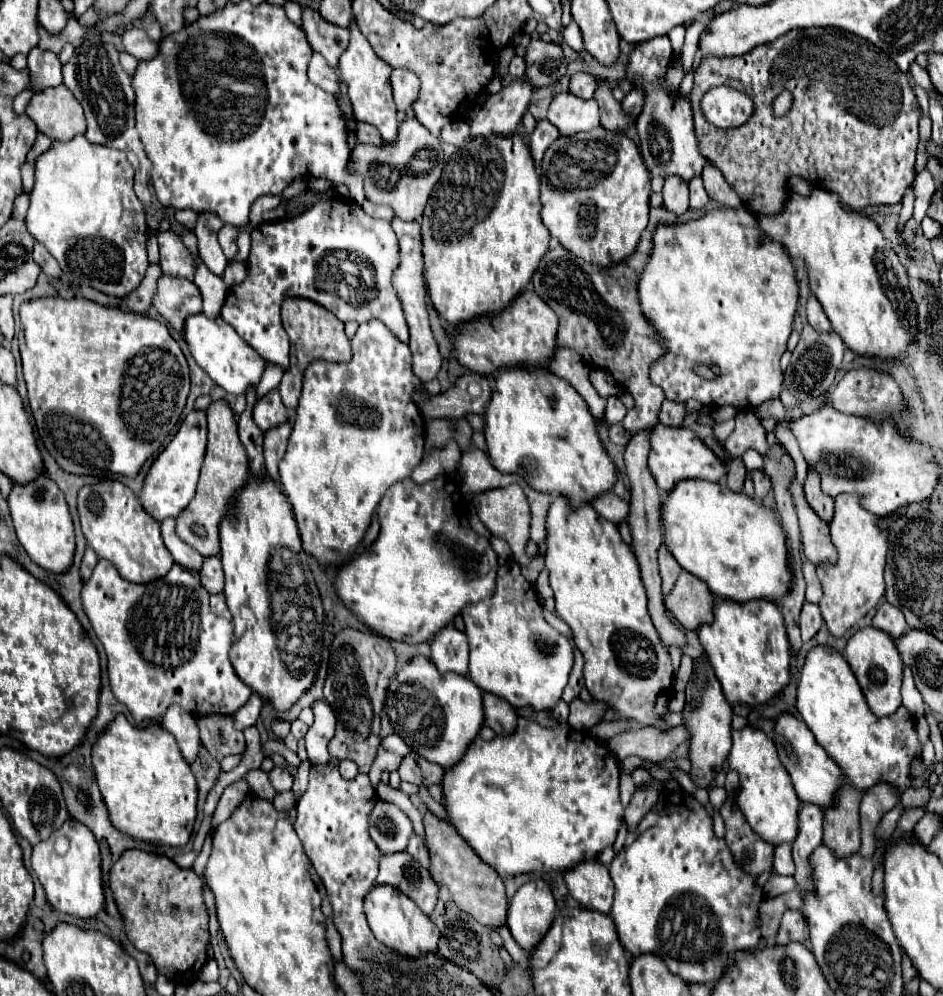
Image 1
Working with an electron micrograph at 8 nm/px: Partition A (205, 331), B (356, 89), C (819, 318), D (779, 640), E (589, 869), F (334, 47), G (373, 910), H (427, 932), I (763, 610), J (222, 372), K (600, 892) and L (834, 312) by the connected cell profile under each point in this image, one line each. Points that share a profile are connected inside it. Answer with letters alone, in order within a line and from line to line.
A J
B
C
D I
E K
F
G H
L

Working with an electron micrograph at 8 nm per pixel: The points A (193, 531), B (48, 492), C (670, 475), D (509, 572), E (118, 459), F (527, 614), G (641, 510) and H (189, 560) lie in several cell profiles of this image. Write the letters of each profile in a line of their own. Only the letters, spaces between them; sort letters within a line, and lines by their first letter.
A
B
C
D F
E
G
H

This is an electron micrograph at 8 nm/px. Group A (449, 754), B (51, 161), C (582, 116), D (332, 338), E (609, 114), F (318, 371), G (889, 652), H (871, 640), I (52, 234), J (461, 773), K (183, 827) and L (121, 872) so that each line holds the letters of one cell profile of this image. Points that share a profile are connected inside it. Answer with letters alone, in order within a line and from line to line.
A
B I
C
D
E
F
G H
J
K
L

